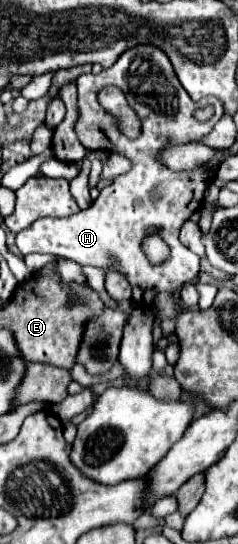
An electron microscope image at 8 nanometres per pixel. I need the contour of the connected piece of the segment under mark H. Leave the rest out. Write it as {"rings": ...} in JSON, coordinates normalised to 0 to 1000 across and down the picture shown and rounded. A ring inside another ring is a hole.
{"rings":[[[576,81],[542,92],[525,92],[492,114],[433,129],[424,136],[349,136],[324,143],[324,162],[332,162],[332,199],[340,199],[340,217],[324,224],[324,250],[340,257],[340,265],[357,272],[382,272],[382,276],[408,276],[408,272],[441,272],[458,279],[508,279],[525,283],[550,298],[559,298],[559,309],[550,316],[483,327],[458,342],[441,342],[416,357],[416,364],[366,382],[366,386],[340,386],[307,397],[282,397],[282,401],[172,401],[172,404],[147,404],[122,419],[105,419],[97,426],[71,430],[71,456],[97,463],[97,467],[130,467],[130,463],[172,463],[172,467],[223,467],[223,471],[273,471],[273,474],[298,474],[298,478],[324,478],[332,485],[382,485],[382,489],[458,489],[458,471],[492,471],[500,474],[500,485],[508,485],[508,500],[534,507],[550,529],[559,529],[559,559],[567,563],[592,563],[592,566],[634,566],[660,540],[676,537],[744,537],[769,522],[803,518],[811,511],[828,511],[836,504],[836,482],[845,474],[828,467],[811,467],[794,456],[777,456],[761,445],[752,445],[752,419],[761,412],[777,408],[777,401],[836,386],[845,382],[845,371],[853,371],[853,349],[870,346],[870,338],[887,335],[887,327],[903,324],[895,313],[861,313],[861,316],[718,316],[718,313],[693,313],[668,298],[660,298],[660,279],[710,265],[786,265],[794,257],[828,257],[836,250],[887,243],[887,235],[903,232],[903,224],[920,217],[887,217],[870,224],[836,224],[811,206],[828,199],[861,199],[861,184],[853,191],[845,188],[811,188],[794,180],[794,173],[777,169],[777,162],[761,158],[761,151],[744,147],[744,136],[727,132],[727,118],[710,114],[710,107],[693,103],[693,96],[676,96],[676,88],[643,85],[643,81]],[[441,158],[492,158],[517,165],[517,173],[534,176],[534,188],[542,195],[567,202],[576,217],[592,221],[592,246],[550,257],[542,250],[525,250],[508,239],[500,239],[500,228],[492,228],[492,217],[450,206],[424,191],[416,191],[416,165],[441,162]],[[618,415],[668,415],[668,430],[702,441],[702,449],[718,452],[718,474],[676,485],[676,489],[634,489],[626,478],[609,474],[609,467],[592,463],[592,438],[609,434],[609,419]]]}

